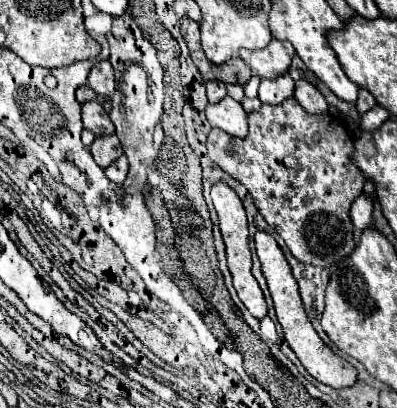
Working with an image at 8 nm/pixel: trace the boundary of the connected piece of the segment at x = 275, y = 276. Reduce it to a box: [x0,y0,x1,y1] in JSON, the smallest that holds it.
[255,232,357,388]

